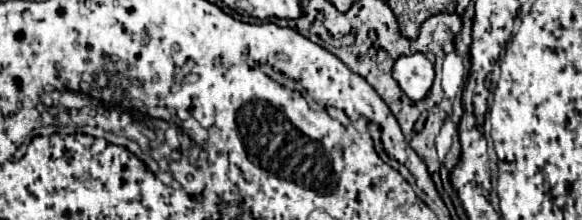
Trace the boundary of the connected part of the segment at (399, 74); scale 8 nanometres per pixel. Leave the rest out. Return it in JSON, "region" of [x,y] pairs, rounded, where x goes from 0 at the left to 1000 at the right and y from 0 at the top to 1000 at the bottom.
{"region":[[[723,236],[686,255],[675,291],[675,355],[706,455],[727,455],[734,436],[744,382],[744,345],[744,291]]]}

